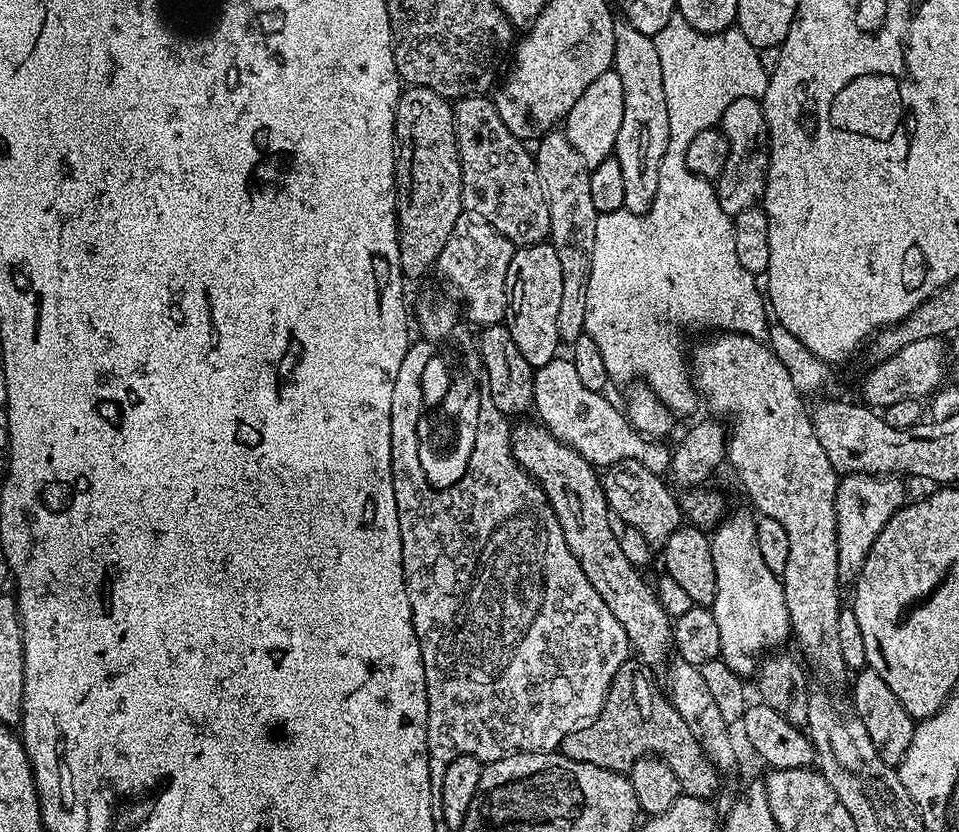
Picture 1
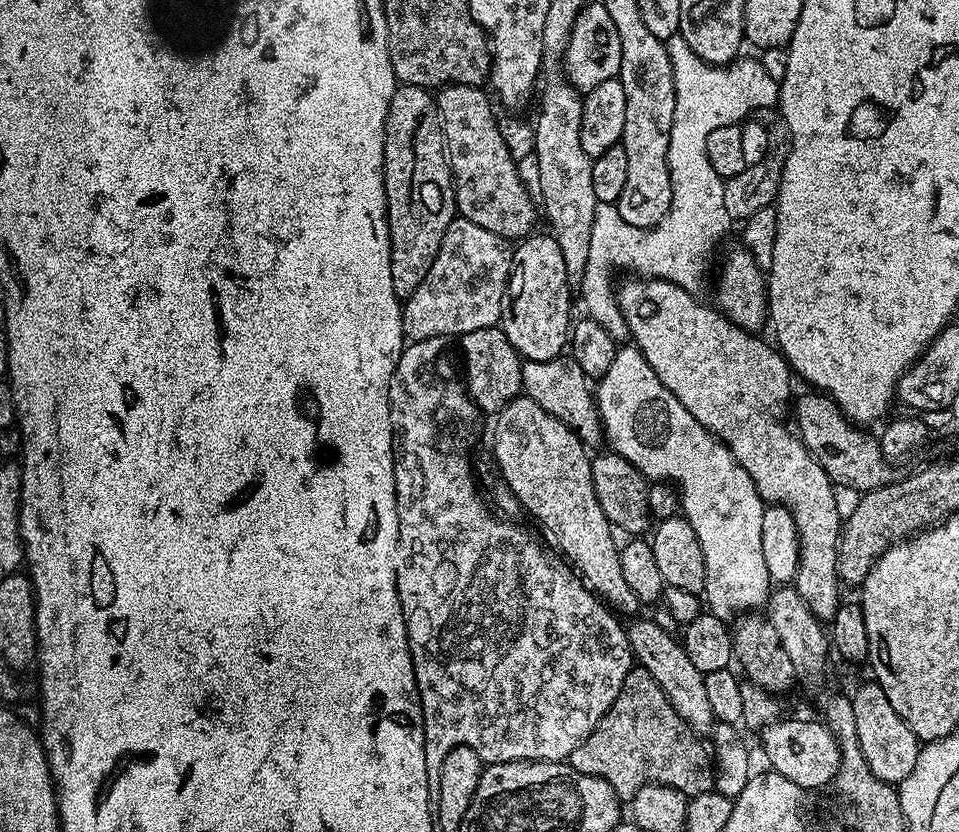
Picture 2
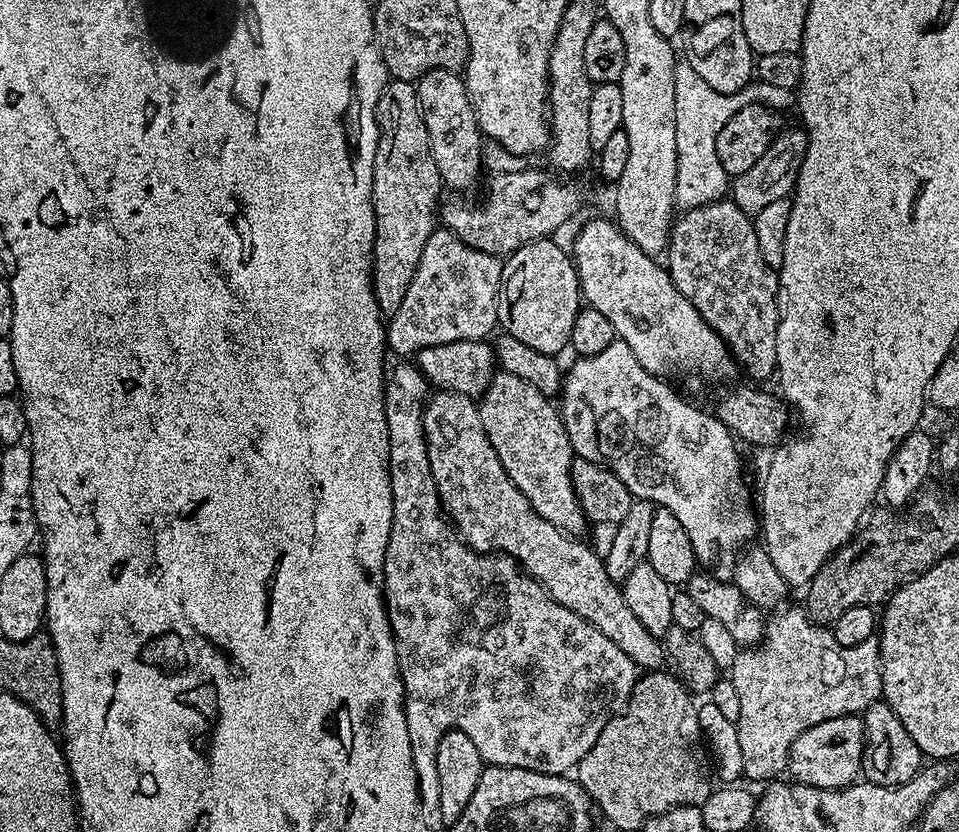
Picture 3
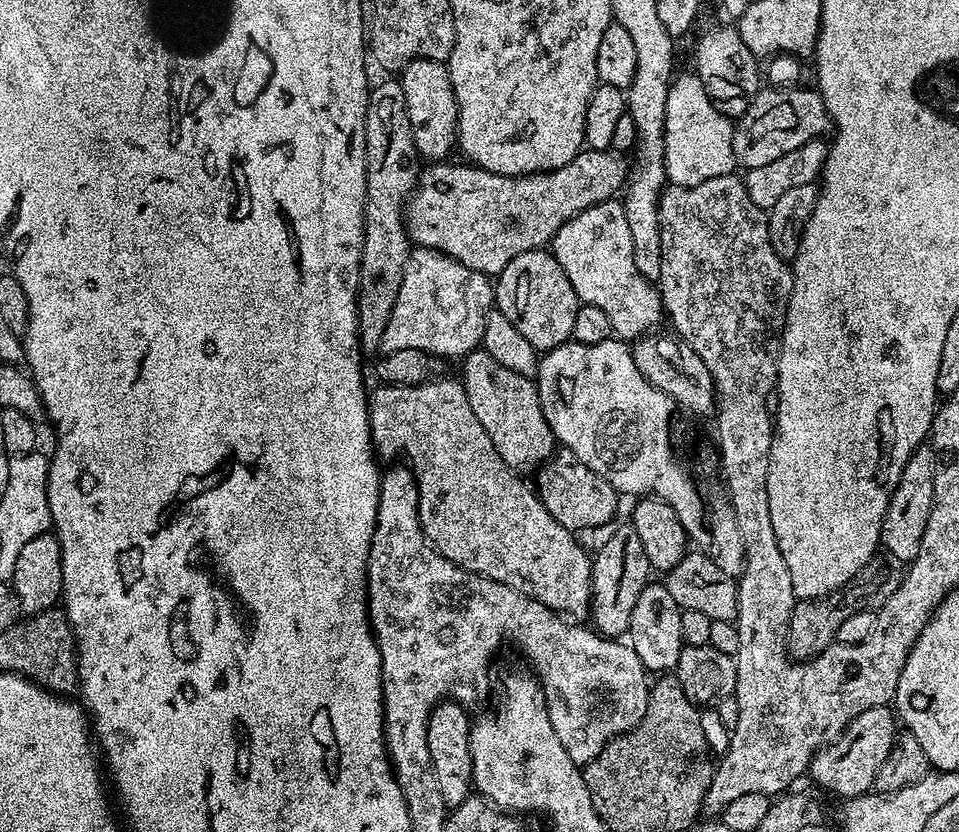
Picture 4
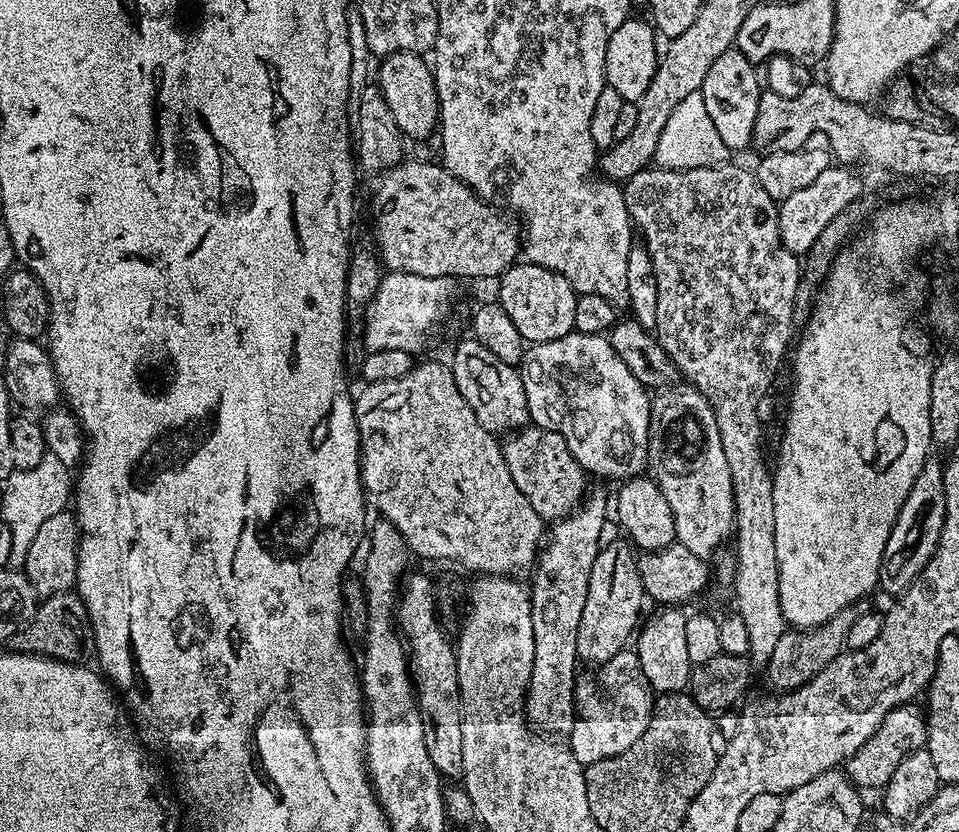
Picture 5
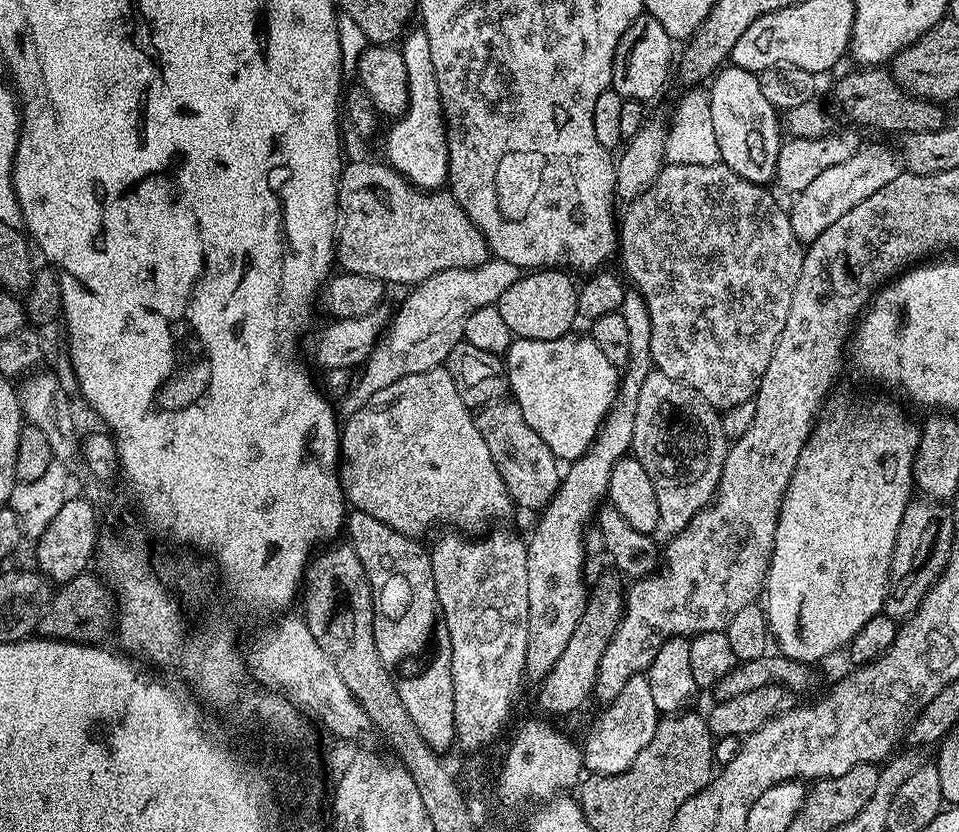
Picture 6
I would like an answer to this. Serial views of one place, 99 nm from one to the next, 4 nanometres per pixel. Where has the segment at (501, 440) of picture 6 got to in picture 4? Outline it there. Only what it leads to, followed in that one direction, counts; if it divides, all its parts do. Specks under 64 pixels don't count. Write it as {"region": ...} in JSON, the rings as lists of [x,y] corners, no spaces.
{"region":[[[557,447],[535,476],[534,488],[546,510],[550,510],[552,517],[562,522],[562,526],[566,526],[571,532],[580,534],[583,533],[583,528],[597,530],[604,523],[617,519],[616,507],[619,506],[621,497],[616,487],[606,482],[602,474],[594,474],[594,470],[590,470],[590,466],[583,464],[568,448]]]}

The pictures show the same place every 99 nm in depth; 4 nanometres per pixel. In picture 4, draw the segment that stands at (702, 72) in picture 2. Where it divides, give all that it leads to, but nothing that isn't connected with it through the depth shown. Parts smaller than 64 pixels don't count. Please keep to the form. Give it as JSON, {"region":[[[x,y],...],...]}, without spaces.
{"region":[[[688,74],[692,108],[676,108],[676,126],[664,126],[664,174],[668,184],[698,186],[710,178],[722,178],[737,167],[732,153],[729,117],[720,113],[695,74]]]}

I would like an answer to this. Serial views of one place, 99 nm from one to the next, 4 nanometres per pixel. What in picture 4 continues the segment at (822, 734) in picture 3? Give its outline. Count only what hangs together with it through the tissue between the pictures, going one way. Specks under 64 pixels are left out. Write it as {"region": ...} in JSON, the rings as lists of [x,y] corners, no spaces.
{"region":[[[889,705],[864,710],[847,724],[836,741],[813,753],[808,771],[809,778],[820,787],[842,797],[842,800],[867,795],[875,785],[882,762],[895,745],[898,735],[896,724],[898,728],[895,711]]]}

